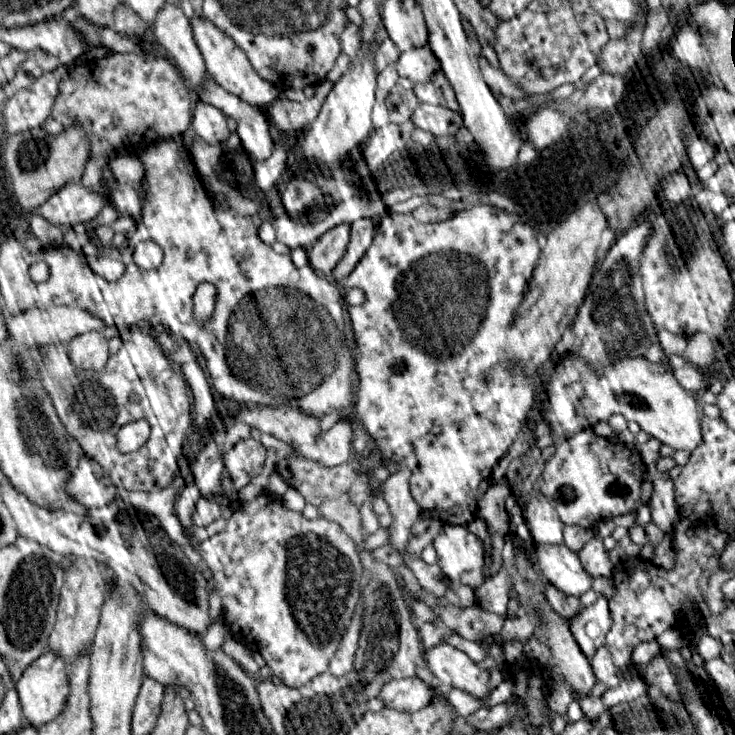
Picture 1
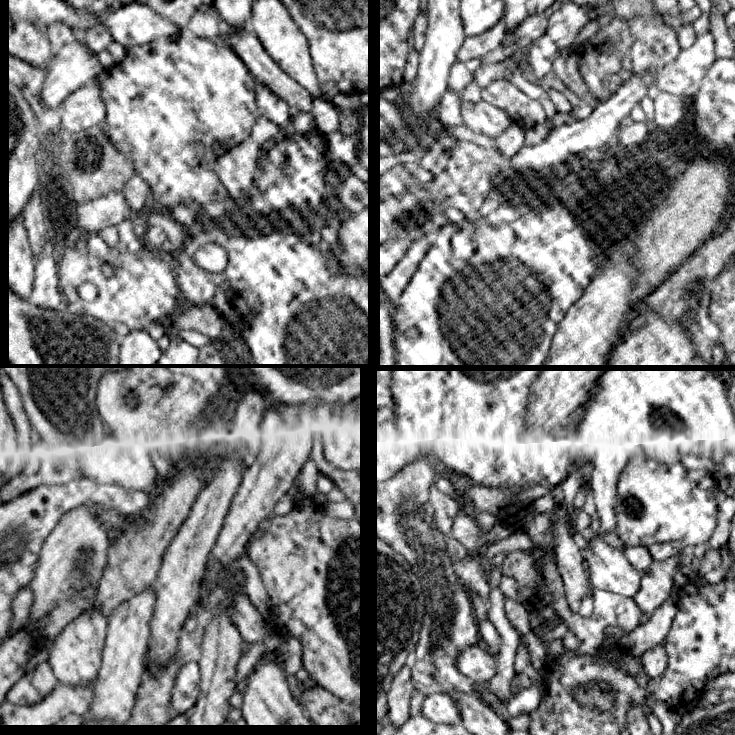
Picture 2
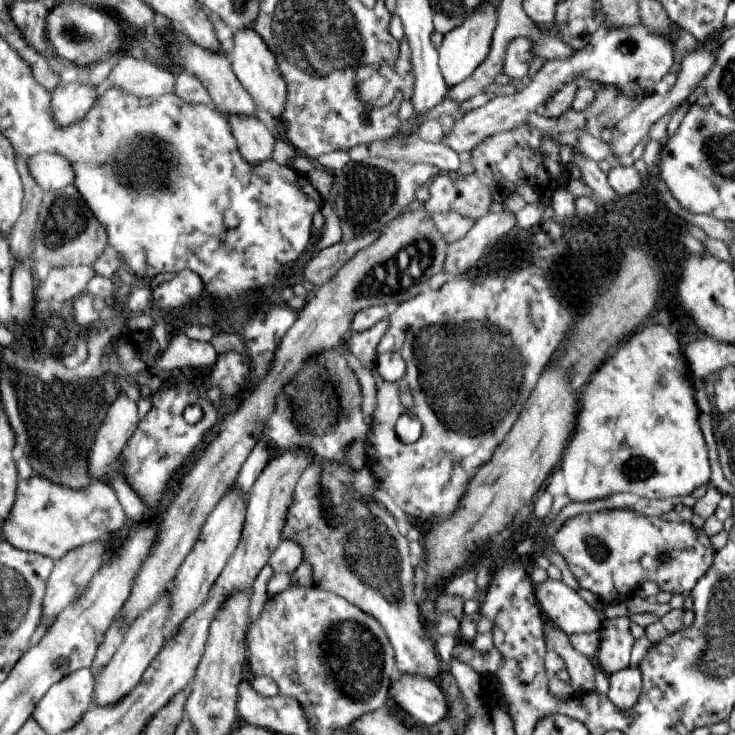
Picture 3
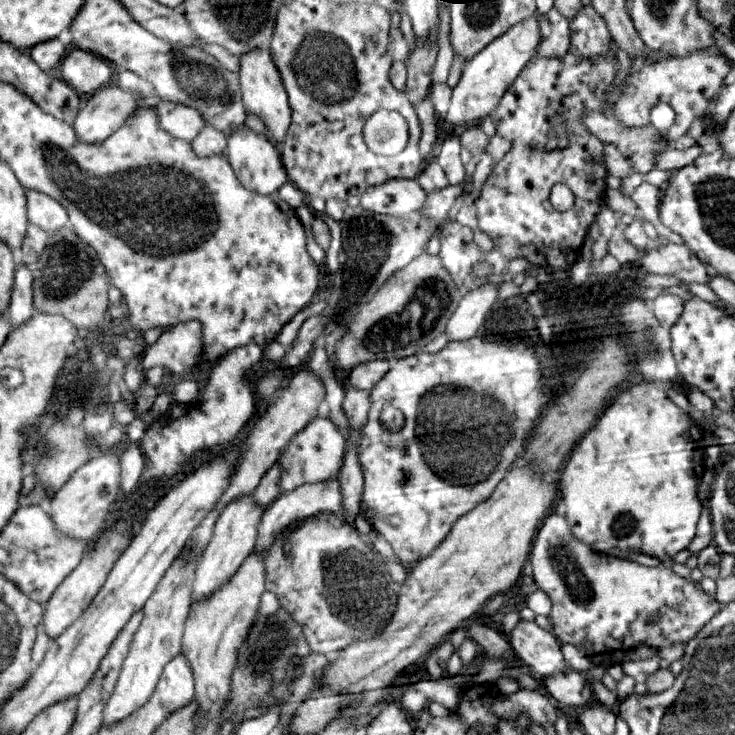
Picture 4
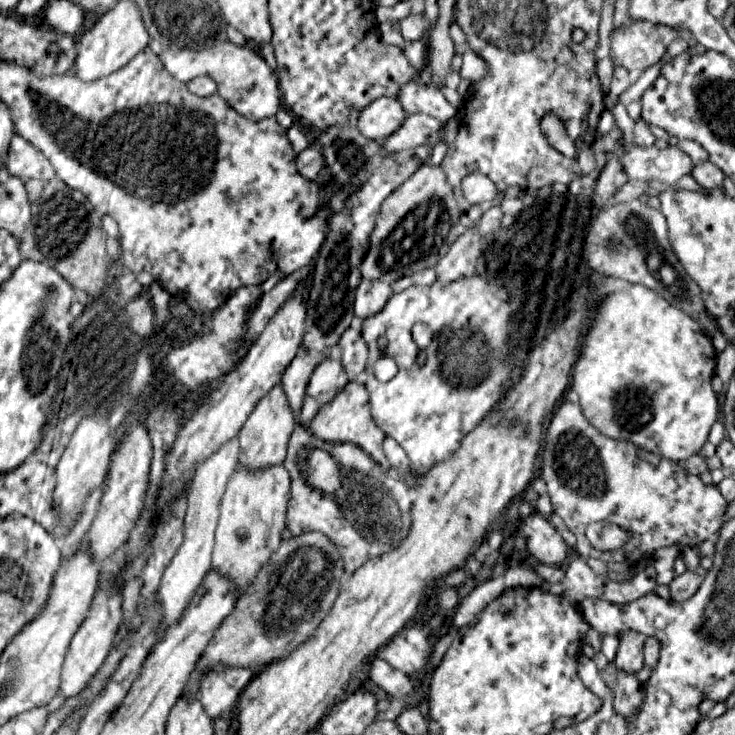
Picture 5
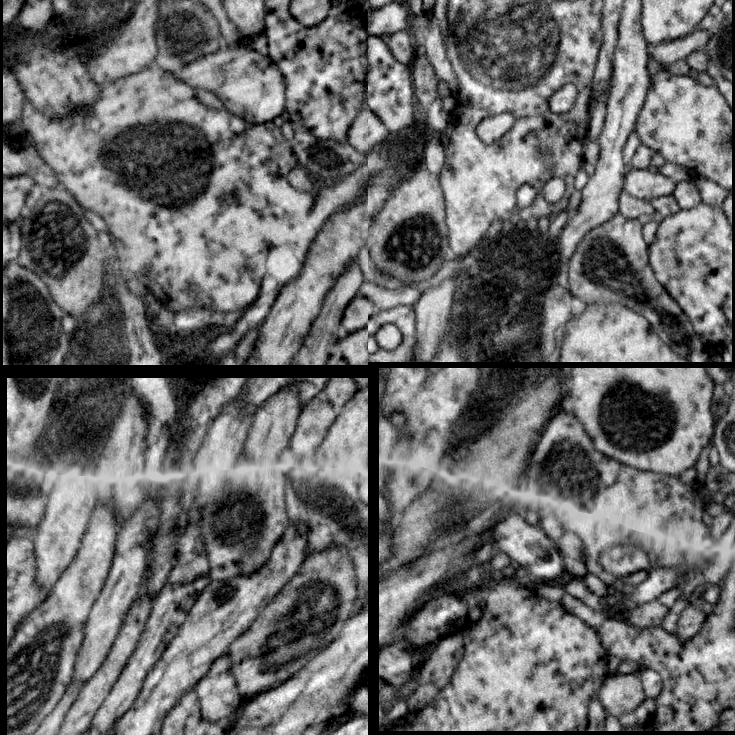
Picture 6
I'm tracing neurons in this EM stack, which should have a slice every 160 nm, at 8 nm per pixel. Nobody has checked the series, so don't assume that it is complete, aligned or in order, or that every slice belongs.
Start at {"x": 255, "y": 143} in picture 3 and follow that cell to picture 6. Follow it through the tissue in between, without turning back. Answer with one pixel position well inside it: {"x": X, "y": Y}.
{"x": 250, "y": 85}

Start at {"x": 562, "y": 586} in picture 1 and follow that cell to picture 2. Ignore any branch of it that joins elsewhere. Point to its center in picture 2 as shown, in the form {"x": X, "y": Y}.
{"x": 608, "y": 571}

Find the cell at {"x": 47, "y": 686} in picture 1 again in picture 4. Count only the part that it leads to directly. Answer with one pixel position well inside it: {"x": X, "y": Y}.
{"x": 48, "y": 731}

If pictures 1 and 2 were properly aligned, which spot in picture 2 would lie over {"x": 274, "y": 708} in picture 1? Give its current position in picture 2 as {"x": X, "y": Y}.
{"x": 312, "y": 702}

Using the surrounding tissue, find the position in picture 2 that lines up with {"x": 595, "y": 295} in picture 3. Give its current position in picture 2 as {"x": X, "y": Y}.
{"x": 614, "y": 239}

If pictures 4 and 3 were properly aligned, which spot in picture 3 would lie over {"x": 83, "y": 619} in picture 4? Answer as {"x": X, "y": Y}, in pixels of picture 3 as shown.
{"x": 92, "y": 579}

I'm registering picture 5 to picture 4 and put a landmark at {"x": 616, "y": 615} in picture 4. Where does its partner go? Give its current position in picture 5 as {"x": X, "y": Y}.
{"x": 639, "y": 522}

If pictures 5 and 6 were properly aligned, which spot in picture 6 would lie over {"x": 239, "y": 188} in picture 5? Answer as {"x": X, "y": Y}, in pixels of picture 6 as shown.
{"x": 234, "y": 203}

